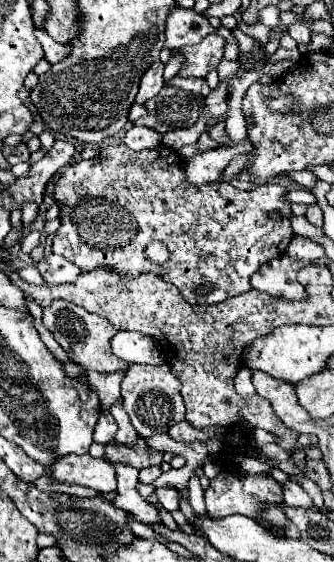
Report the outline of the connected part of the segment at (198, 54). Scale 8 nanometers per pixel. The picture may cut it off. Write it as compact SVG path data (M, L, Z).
M208 34L202 38L202 42L194 46L184 46L178 50L172 50L174 54L182 54L182 68L178 70L178 76L182 78L206 78L208 72L212 72L223 58L226 41L218 34Z

